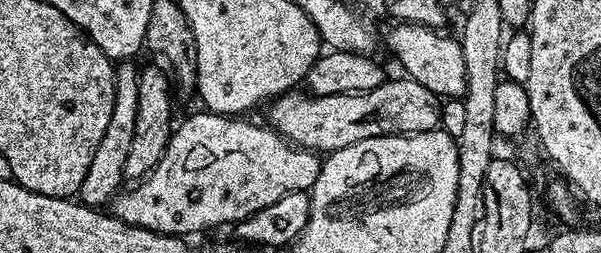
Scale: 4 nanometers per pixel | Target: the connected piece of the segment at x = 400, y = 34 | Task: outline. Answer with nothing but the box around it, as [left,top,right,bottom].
[382,22,468,98]

